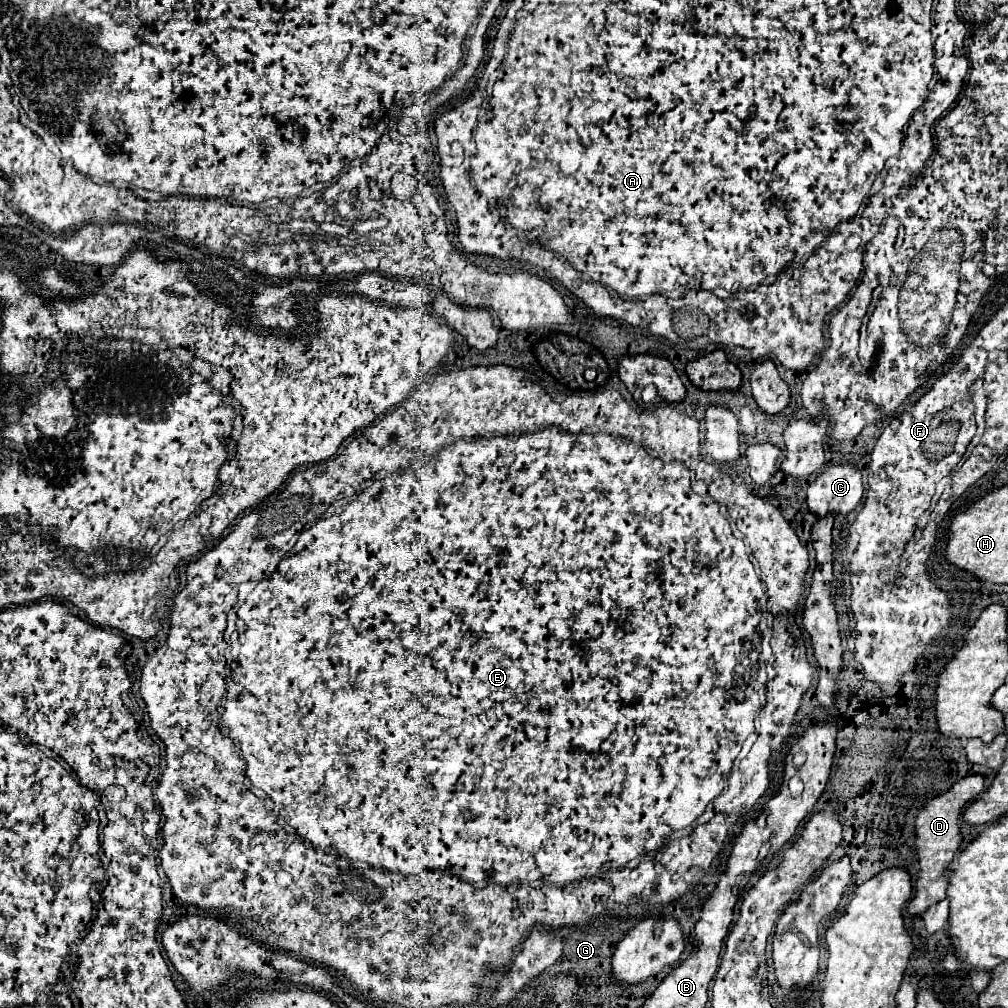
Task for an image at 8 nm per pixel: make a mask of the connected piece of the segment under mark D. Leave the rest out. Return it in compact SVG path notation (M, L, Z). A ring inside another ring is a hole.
M967 775L959 779L947 793L931 799L931 803L919 813L917 823L915 823L915 833L917 833L917 853L919 853L919 879L915 883L915 895L907 905L907 911L911 915L921 915L925 913L931 905L939 903L941 899L947 897L947 867L951 865L951 859L959 855L959 847L963 843L961 835L961 821L963 821L963 811L967 803L971 803L981 791L985 789L985 775Z

